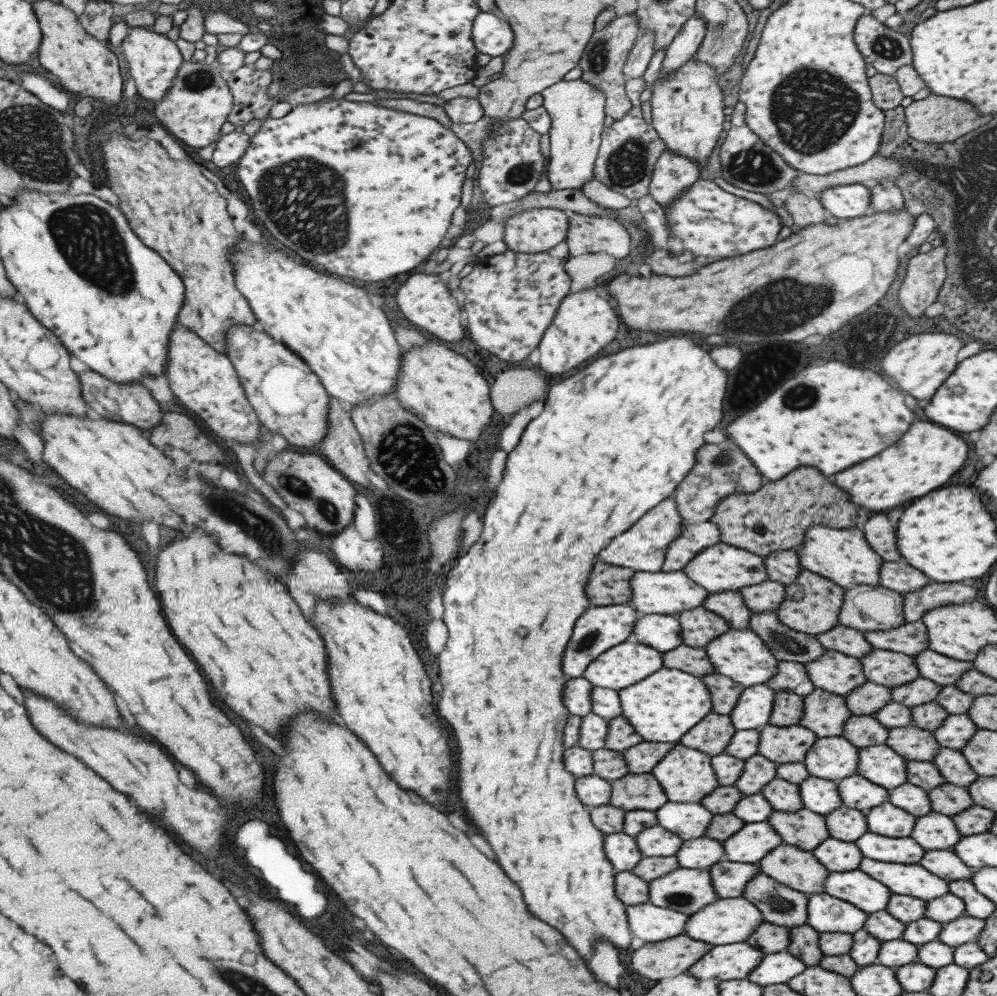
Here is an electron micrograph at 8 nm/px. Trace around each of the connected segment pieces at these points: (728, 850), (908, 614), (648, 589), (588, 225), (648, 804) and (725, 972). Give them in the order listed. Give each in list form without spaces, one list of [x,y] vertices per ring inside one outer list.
[[[767,821],[745,823],[741,829],[721,841],[724,859],[729,862],[756,863],[781,843]]]
[[[929,582],[919,590],[901,593],[903,598],[903,620],[921,620],[921,615],[929,609],[947,604],[971,602],[975,598],[975,588],[957,582]]]
[[[682,570],[637,572],[629,577],[629,588],[631,588],[631,599],[628,604],[640,614],[665,614],[675,615],[679,611],[695,608],[701,603],[707,591],[697,586],[693,580],[689,580]]]
[[[569,213],[566,244],[569,256],[605,253],[619,260],[627,256],[630,234],[612,218]]]
[[[627,773],[609,782],[609,804],[618,809],[654,811],[667,802],[657,779],[649,773]]]
[[[745,941],[712,945],[711,950],[705,952],[695,964],[691,964],[686,973],[693,978],[737,980],[745,978],[761,957],[763,952],[749,946]]]

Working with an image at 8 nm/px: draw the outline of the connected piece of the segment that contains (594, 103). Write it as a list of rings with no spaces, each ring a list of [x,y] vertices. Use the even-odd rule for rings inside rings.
[[[562,80],[543,89],[542,107],[547,110],[551,124],[547,136],[549,154],[545,176],[555,190],[578,189],[593,179],[593,161],[598,153],[603,117],[605,93],[590,86],[584,80]]]

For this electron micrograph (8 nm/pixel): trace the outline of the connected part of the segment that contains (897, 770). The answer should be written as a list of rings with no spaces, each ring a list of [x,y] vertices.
[[[885,744],[858,748],[857,774],[887,790],[907,782],[905,758]]]

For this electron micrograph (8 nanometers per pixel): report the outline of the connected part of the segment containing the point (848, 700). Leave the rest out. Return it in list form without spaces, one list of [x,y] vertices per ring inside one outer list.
[[[863,681],[844,696],[845,706],[851,715],[873,715],[880,706],[891,701],[890,688]]]

